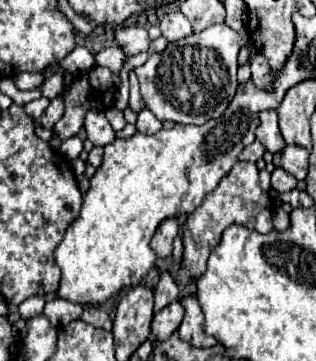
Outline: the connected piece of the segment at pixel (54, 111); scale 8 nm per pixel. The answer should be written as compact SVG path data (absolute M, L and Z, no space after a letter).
M55 97L51 99L45 113L37 119L37 123L41 123L45 129L53 129L53 125L61 119L61 115L63 115L63 97Z

